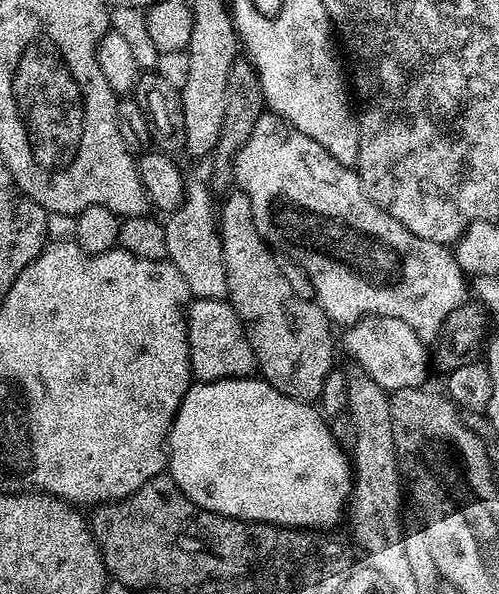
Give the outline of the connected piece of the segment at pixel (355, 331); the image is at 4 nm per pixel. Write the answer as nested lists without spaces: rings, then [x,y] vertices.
[[[363,317],[346,330],[341,337],[341,345],[356,361],[358,372],[380,385],[386,391],[396,389],[417,389],[428,384],[427,365],[429,369],[428,346],[401,319],[392,317]]]

